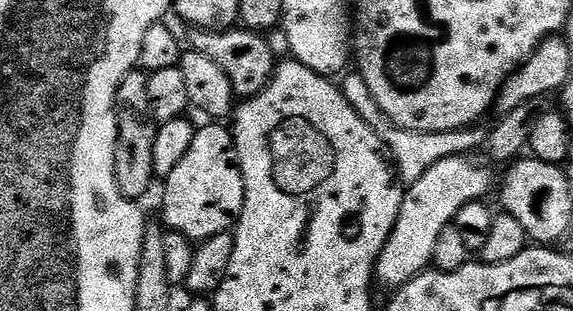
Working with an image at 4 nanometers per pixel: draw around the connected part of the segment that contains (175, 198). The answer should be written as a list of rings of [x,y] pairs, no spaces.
[[[206,123],[195,132],[192,139],[192,147],[184,154],[184,159],[176,165],[172,175],[164,178],[166,194],[162,197],[162,217],[167,230],[175,233],[183,233],[195,243],[207,241],[213,233],[226,231],[235,224],[236,218],[244,207],[244,179],[238,166],[238,158],[234,152],[234,135],[229,128],[222,123]]]

